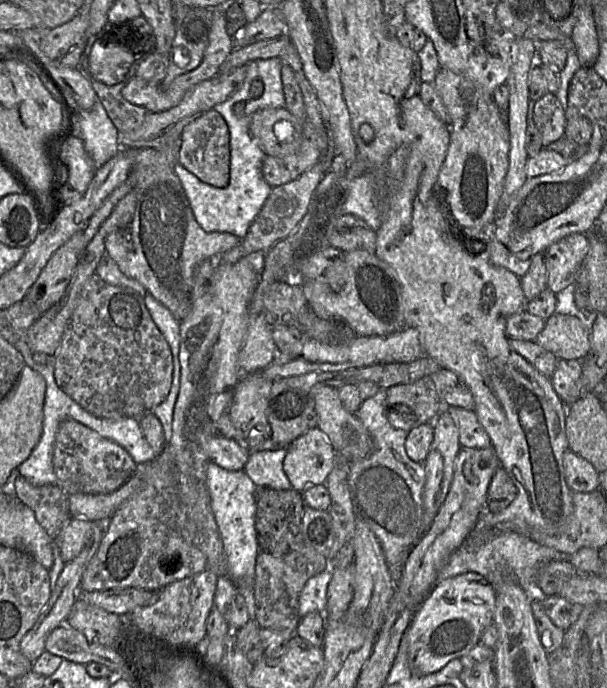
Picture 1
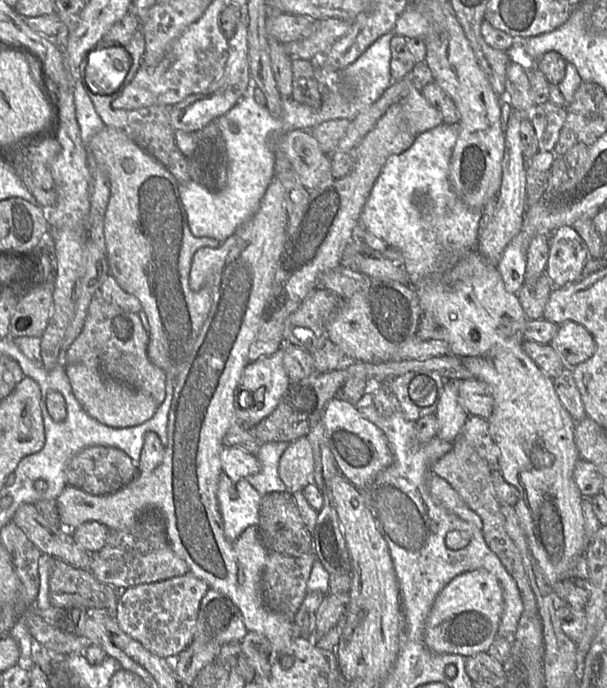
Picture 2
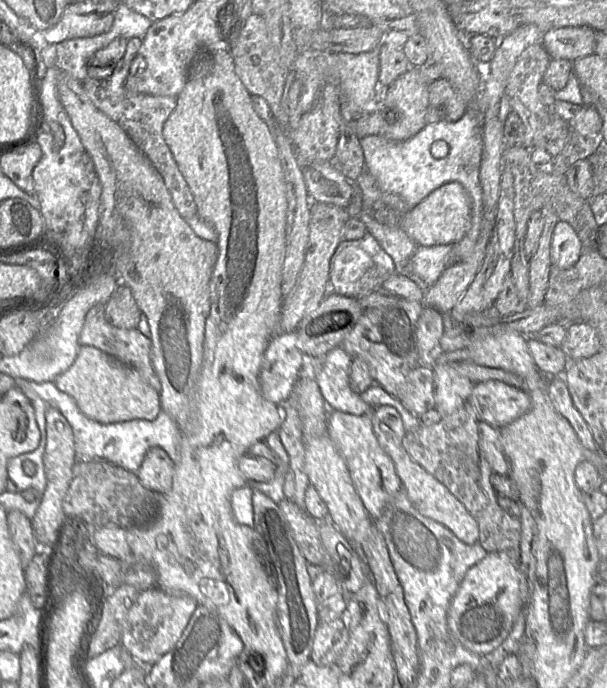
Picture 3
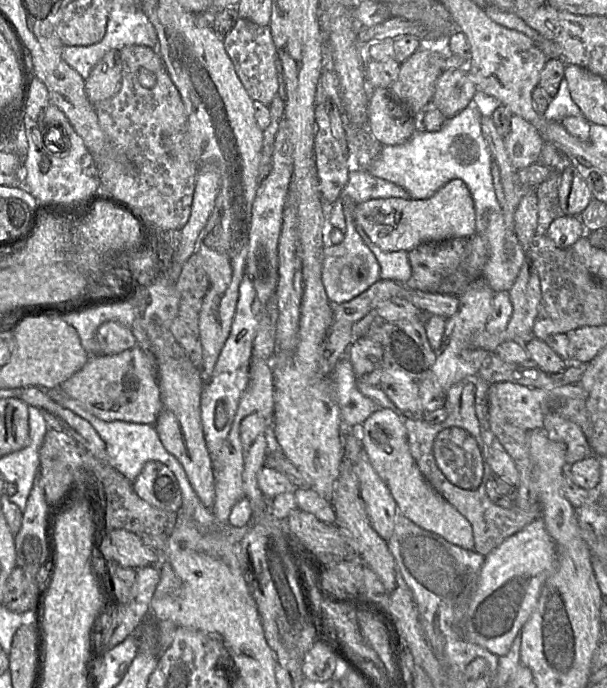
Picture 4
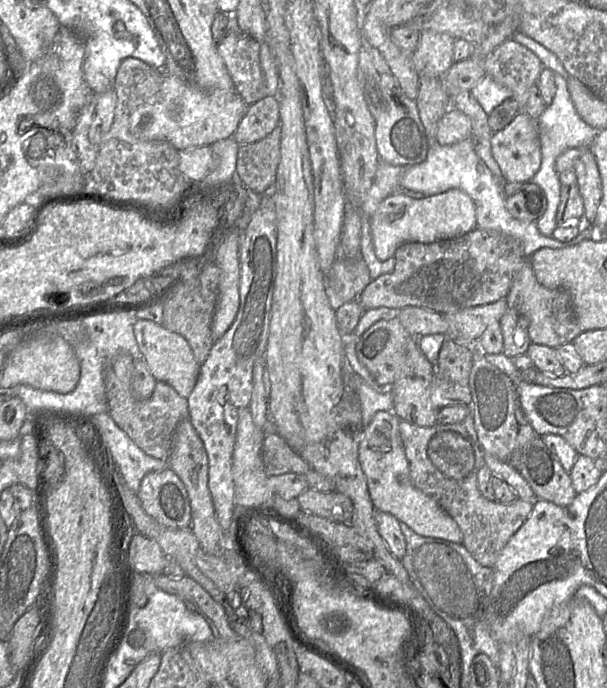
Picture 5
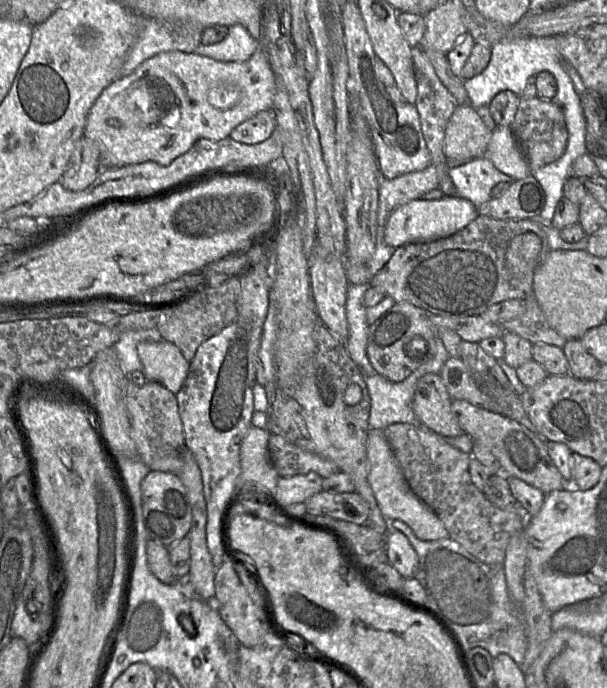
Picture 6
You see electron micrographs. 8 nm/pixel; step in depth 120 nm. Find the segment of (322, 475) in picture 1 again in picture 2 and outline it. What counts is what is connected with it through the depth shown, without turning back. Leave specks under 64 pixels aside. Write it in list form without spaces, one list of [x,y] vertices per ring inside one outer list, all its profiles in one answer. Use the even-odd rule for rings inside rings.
[[[306,436],[290,443],[279,462],[279,476],[293,494],[313,481],[314,459],[312,446]]]

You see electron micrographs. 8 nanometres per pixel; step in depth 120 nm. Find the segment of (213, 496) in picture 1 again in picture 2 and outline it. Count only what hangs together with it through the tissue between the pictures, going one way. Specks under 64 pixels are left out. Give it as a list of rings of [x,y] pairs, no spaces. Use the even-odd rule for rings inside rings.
[[[222,473],[218,483],[217,499],[224,525],[224,534],[230,541],[236,540],[248,527],[257,526],[262,496],[246,479],[231,480]]]

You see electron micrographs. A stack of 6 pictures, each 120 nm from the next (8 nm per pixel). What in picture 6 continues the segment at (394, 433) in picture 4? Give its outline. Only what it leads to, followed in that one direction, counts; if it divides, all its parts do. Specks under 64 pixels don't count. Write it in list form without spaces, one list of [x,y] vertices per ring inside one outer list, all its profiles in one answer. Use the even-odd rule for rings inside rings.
[[[371,429],[368,432],[366,451],[369,463],[368,483],[382,515],[387,519],[402,520],[421,540],[449,537],[439,517],[411,491],[384,435],[384,429]]]

